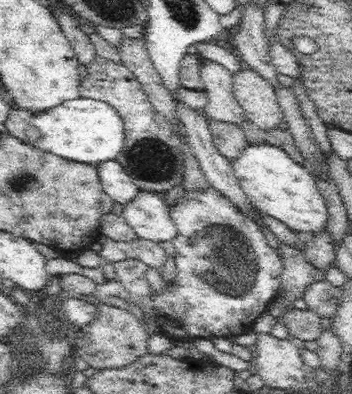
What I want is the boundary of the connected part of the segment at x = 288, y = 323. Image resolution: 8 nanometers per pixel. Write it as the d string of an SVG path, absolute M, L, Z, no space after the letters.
M291 308L282 318L282 323L288 328L291 338L297 337L302 341L314 341L320 337L323 331L320 315L310 309Z

